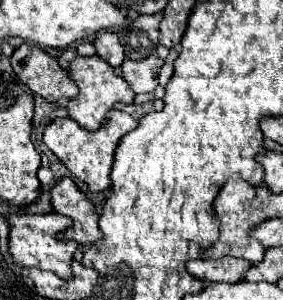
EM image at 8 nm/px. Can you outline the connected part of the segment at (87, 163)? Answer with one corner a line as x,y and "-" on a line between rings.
112,109
106,115
106,121
102,123
102,127
96,129
96,131
86,131
84,127
80,127
70,117
56,119
46,127
44,143
68,167
68,171
72,175
76,175
78,179
82,179
88,185
88,189
92,193
100,193
100,191
106,191
112,183
110,181
110,171
112,171
112,163
114,163
114,151
116,151
120,139
126,133
134,131
136,127
138,127
138,121
132,115

